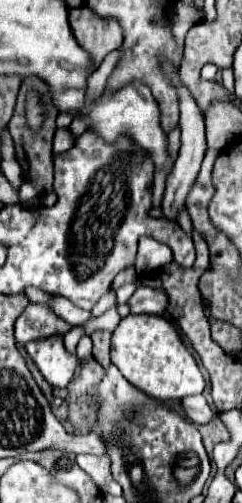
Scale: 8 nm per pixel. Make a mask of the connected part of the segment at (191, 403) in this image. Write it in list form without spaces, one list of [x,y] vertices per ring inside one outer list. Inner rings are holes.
[[[192,395],[182,399],[182,411],[192,423],[208,423],[212,419],[212,409],[208,407],[204,395]]]

